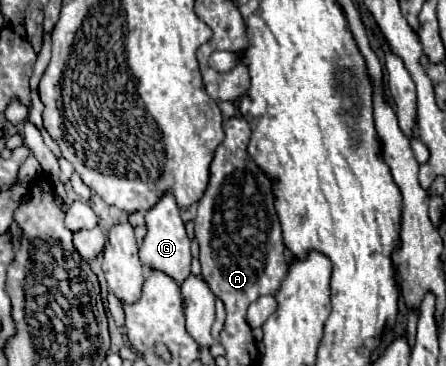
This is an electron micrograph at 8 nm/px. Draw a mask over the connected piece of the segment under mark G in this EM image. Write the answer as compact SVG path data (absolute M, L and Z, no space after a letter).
M165 194L151 210L145 212L147 220L147 236L139 248L139 258L147 270L159 270L171 276L177 284L183 284L183 280L191 274L191 252L187 238L185 224L179 216L179 208L175 204L175 198L171 194Z

